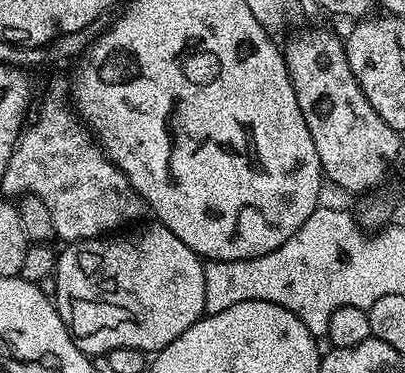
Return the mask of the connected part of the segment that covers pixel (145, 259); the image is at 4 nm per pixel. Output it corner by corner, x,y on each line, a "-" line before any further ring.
158,223
128,237
119,236
73,241
58,250
53,274
55,309
85,354
106,355
117,347
137,347
151,355
204,316
204,262

